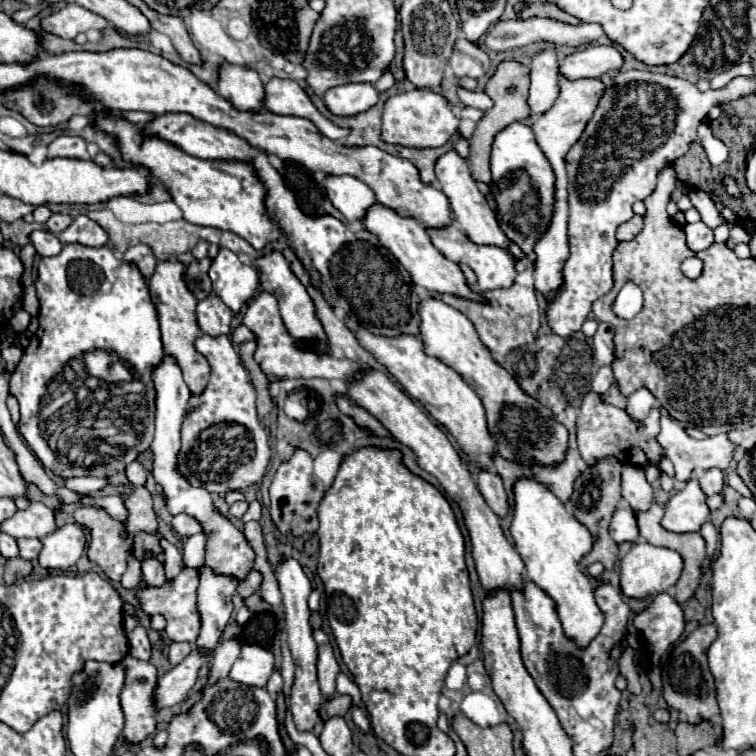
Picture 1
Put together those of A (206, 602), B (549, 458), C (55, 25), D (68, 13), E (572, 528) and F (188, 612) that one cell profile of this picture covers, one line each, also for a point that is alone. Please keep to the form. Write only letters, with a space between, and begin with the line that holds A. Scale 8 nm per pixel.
A
B
C D
E
F

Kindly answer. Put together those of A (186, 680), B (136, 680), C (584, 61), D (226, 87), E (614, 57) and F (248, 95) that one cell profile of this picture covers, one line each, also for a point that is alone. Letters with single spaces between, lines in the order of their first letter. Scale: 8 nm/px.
A
B
C E
D F

